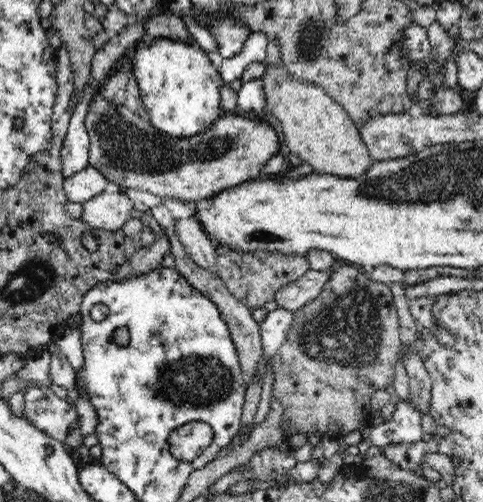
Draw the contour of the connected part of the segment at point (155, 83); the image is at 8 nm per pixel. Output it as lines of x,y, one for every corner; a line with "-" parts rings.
155,38
153,41
138,41
137,53
134,53
133,75
136,77
141,99
146,109
146,118
157,128
158,132
166,134
170,138
194,138
196,134
206,132
220,116
221,90
225,85
216,66
210,61
208,53
202,50
198,44
190,44
184,41

